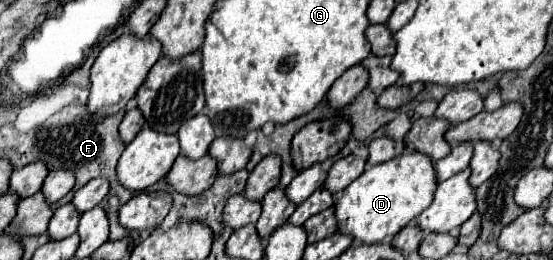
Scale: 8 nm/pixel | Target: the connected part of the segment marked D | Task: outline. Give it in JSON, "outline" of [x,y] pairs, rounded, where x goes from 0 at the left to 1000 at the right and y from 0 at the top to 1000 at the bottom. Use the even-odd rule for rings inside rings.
{"outline":[[[732,585],[725,600],[714,600],[711,615],[689,623],[682,638],[664,638],[660,662],[617,738],[617,754],[606,785],[606,823],[609,823],[609,854],[613,854],[609,885],[620,900],[635,900],[653,938],[700,931],[783,777],[787,723],[790,723],[787,638],[783,638],[779,608],[772,608],[772,592],[761,592],[761,585]]]}

